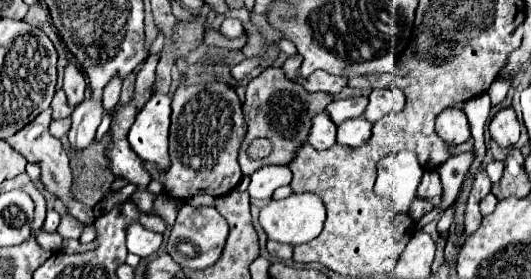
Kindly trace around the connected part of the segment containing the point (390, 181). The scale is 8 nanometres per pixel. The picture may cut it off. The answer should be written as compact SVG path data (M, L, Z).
M398 151L398 153L390 153L386 157L382 157L376 165L376 195L380 195L386 205L394 211L394 213L408 213L410 211L410 203L416 199L416 189L420 185L424 167L418 163L416 153L412 151Z

